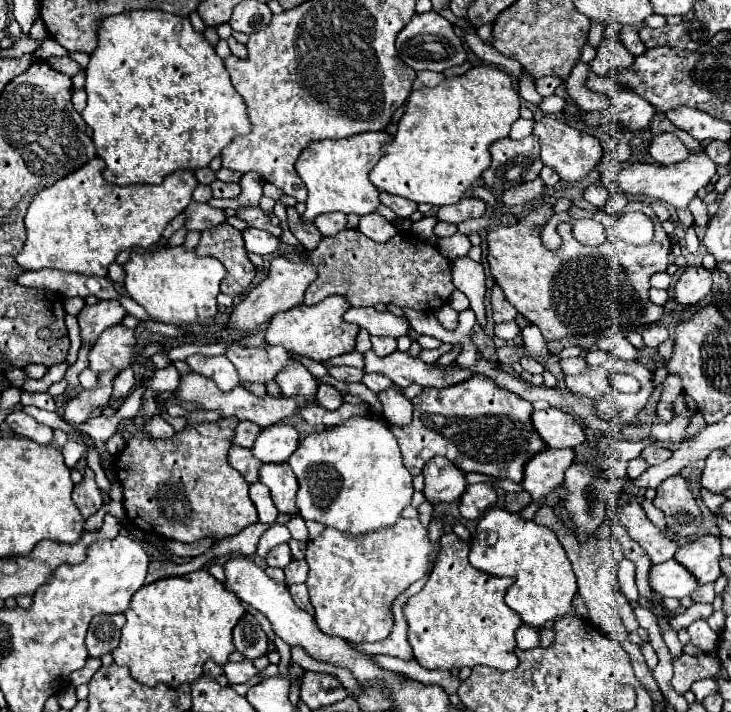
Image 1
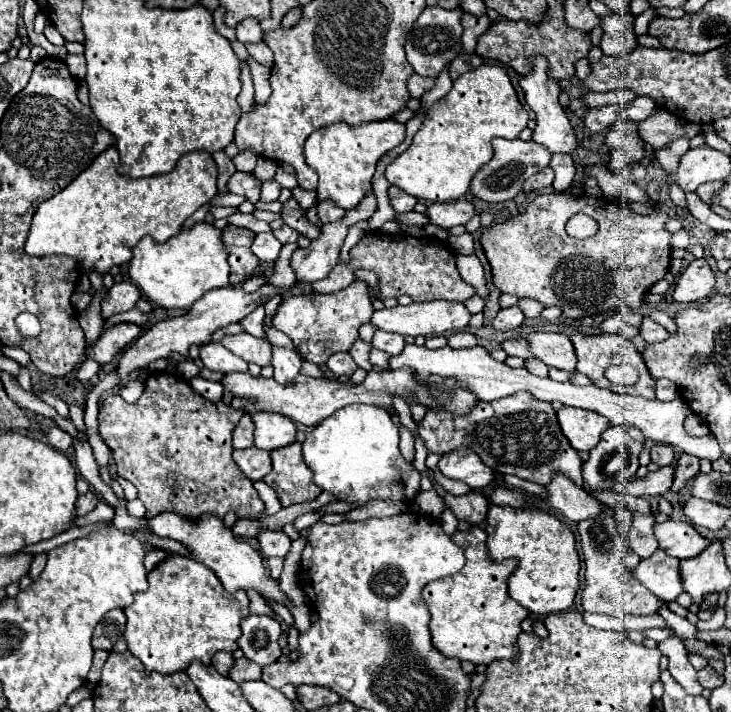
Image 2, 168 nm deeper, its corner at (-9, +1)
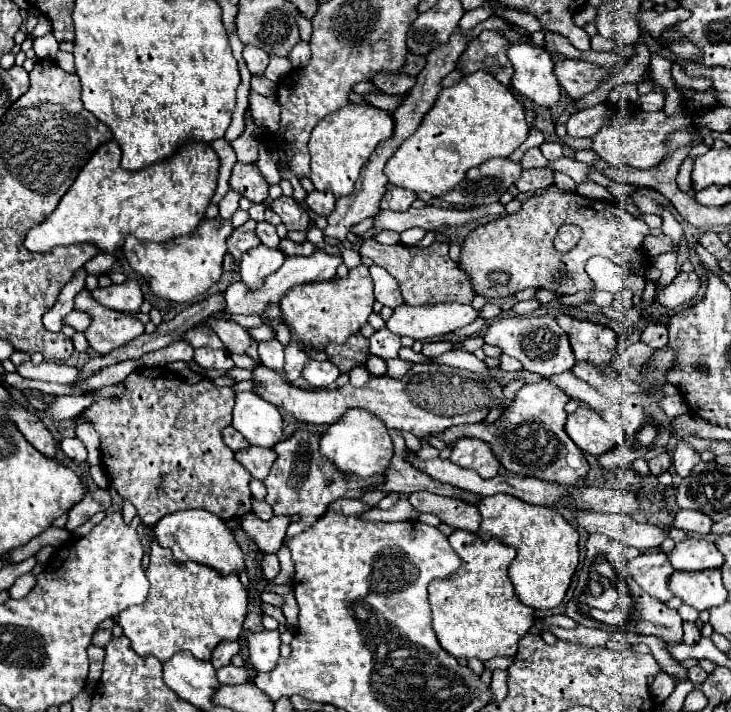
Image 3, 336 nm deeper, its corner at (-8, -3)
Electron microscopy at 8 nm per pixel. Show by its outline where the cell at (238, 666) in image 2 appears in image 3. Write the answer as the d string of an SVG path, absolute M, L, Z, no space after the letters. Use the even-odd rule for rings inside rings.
M226 665L224 669L218 671L218 679L222 685L240 685L240 683L248 681L248 669Z

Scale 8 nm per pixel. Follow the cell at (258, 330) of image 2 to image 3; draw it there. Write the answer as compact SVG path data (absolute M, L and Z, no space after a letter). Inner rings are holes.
M260 341L258 353L262 365L266 365L268 369L274 369L278 373L284 369L284 347L278 341Z

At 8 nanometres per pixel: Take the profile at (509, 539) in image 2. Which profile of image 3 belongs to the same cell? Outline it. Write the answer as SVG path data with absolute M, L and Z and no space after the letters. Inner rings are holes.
M512 495L486 497L478 509L482 513L482 523L478 529L480 539L496 537L504 545L514 547L518 553L508 571L516 597L532 609L558 607L566 597L572 575L578 567L578 533L558 511L524 503Z

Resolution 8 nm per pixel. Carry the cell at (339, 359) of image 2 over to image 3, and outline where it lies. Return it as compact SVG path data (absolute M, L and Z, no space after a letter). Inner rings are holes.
M310 361L302 375L312 387L330 387L338 379L340 369L332 361Z

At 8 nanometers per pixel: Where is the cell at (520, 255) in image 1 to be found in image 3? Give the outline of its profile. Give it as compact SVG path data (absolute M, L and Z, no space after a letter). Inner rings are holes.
M552 185L548 191L526 199L518 213L476 227L464 241L460 269L472 277L476 295L484 297L508 297L528 287L548 289L556 295L574 295L578 291L594 291L594 281L590 281L584 269L586 261L594 255L604 255L616 265L642 263L650 267L650 257L642 249L646 235L648 225L624 207L558 191L558 187ZM564 223L580 225L584 235L574 249L560 253L554 247L554 237Z

